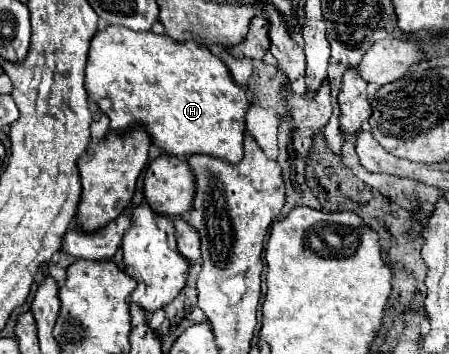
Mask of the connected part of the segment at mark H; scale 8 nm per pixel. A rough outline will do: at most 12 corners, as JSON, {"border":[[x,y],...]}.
{"border":[[108,26],[86,90],[122,134],[242,160],[248,90],[206,44]]}

